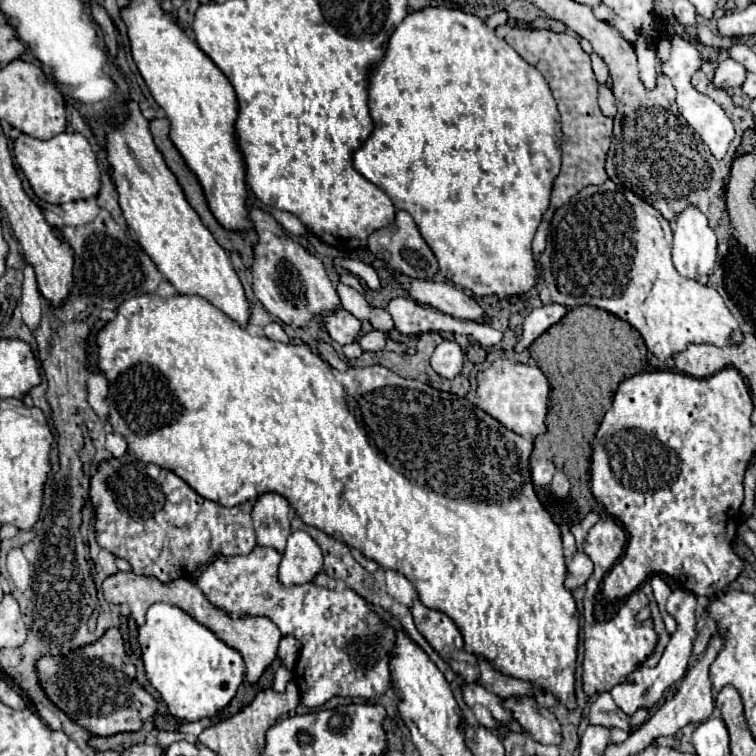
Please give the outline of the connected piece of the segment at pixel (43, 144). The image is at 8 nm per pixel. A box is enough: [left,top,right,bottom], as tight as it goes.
[13,133,101,205]

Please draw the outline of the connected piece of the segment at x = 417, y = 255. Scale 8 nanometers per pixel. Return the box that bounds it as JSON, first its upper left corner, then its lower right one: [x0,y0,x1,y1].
[367,211,439,279]

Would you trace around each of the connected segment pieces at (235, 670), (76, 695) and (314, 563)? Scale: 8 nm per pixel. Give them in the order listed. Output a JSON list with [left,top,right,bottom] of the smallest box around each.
[[137,605,245,721],[35,629,157,737],[277,531,323,587]]

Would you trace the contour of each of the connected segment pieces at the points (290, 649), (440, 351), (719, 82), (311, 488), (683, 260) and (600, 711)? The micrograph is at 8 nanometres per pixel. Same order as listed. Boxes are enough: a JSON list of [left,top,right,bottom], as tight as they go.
[[279,635,299,669],[431,341,463,379],[711,59,745,89],[97,295,579,711],[673,205,717,279],[589,693,635,733]]

